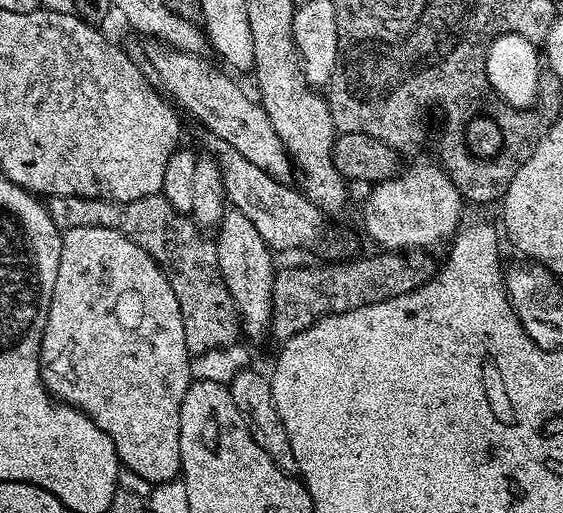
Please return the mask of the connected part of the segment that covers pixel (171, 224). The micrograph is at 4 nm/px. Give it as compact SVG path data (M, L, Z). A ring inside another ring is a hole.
M160 193L133 201L58 195L47 198L46 208L50 219L54 219L62 231L74 227L113 229L126 235L126 239L138 243L146 255L158 262L178 299L178 307L182 311L182 331L186 331L189 354L197 355L237 344L242 333L240 312L222 279L215 240L211 236L204 237L205 230L189 214L179 213L170 207L170 203Z

